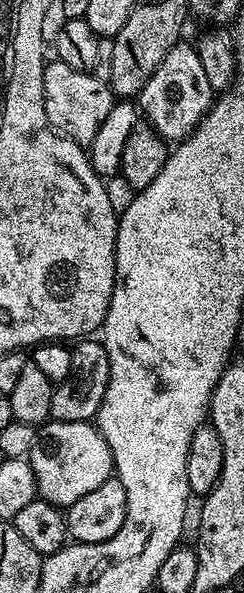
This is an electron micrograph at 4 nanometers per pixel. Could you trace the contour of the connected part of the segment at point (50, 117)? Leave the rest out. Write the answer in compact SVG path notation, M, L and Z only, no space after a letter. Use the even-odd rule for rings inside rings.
M60 60L45 65L43 96L48 124L84 148L92 144L102 118L106 118L114 103L114 93L107 81L100 80L91 73L74 70Z

